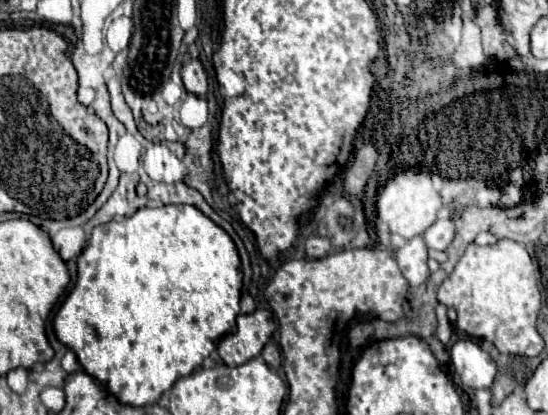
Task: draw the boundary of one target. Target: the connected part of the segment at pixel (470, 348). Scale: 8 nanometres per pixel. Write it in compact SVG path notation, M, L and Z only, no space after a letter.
M459 339L451 347L451 363L461 383L473 389L491 387L495 377L495 363L487 351L483 351L471 339Z

